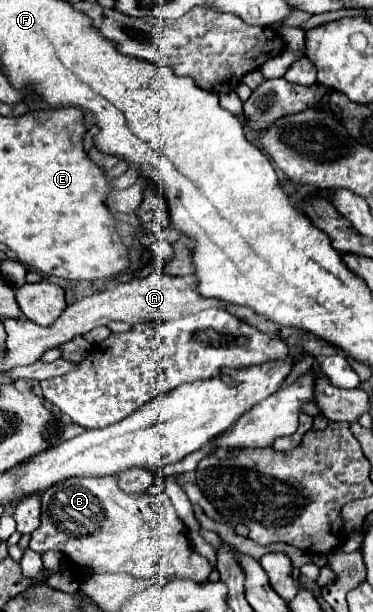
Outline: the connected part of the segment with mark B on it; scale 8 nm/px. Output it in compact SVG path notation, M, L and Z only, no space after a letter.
M117 476L67 478L45 490L41 494L41 528L31 534L29 548L39 554L45 550L63 552L73 562L77 578L85 578L87 574L123 572L135 578L171 574L175 578L191 578L195 582L205 582L213 570L211 562L191 548L187 528L165 494L127 494L117 486Z

